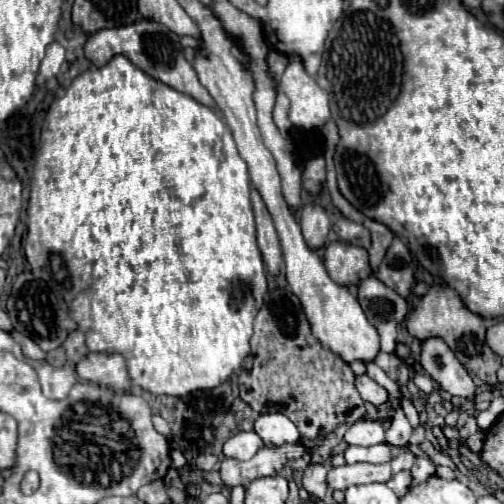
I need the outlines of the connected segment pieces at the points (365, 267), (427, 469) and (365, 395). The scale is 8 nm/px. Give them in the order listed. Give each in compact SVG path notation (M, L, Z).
M331 243L325 247L325 267L329 277L341 287L359 285L371 275L367 251L349 243Z
M415 457L413 471L411 471L411 475L413 475L413 485L429 479L433 473L435 473L435 465L431 463L429 457Z
M367 375L357 377L357 379L355 379L355 387L357 387L361 399L373 403L375 407L377 407L377 405L383 405L383 403L389 399L387 391L385 391L383 387L379 387L379 385L377 385L371 377L367 377Z

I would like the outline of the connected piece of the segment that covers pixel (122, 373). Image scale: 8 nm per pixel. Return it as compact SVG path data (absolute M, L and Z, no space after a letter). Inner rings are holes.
M87 353L77 363L77 375L85 381L111 387L113 391L127 391L131 379L125 369L125 361L121 355L107 353Z

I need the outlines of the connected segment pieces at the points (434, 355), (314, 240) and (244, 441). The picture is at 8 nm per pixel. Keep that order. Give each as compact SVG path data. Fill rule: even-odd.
M433 337L421 343L421 365L447 393L473 399L475 385L443 339Z
M303 207L299 225L301 225L301 233L303 233L309 249L317 251L325 245L329 229L331 229L331 221L323 207Z
M239 431L237 435L233 435L225 441L223 455L245 461L245 459L253 457L259 447L263 447L263 441L255 431Z

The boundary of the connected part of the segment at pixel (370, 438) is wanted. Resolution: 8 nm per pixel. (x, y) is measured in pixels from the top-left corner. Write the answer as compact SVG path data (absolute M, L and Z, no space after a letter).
M361 419L349 427L343 441L347 445L379 445L385 443L385 429L379 421Z

